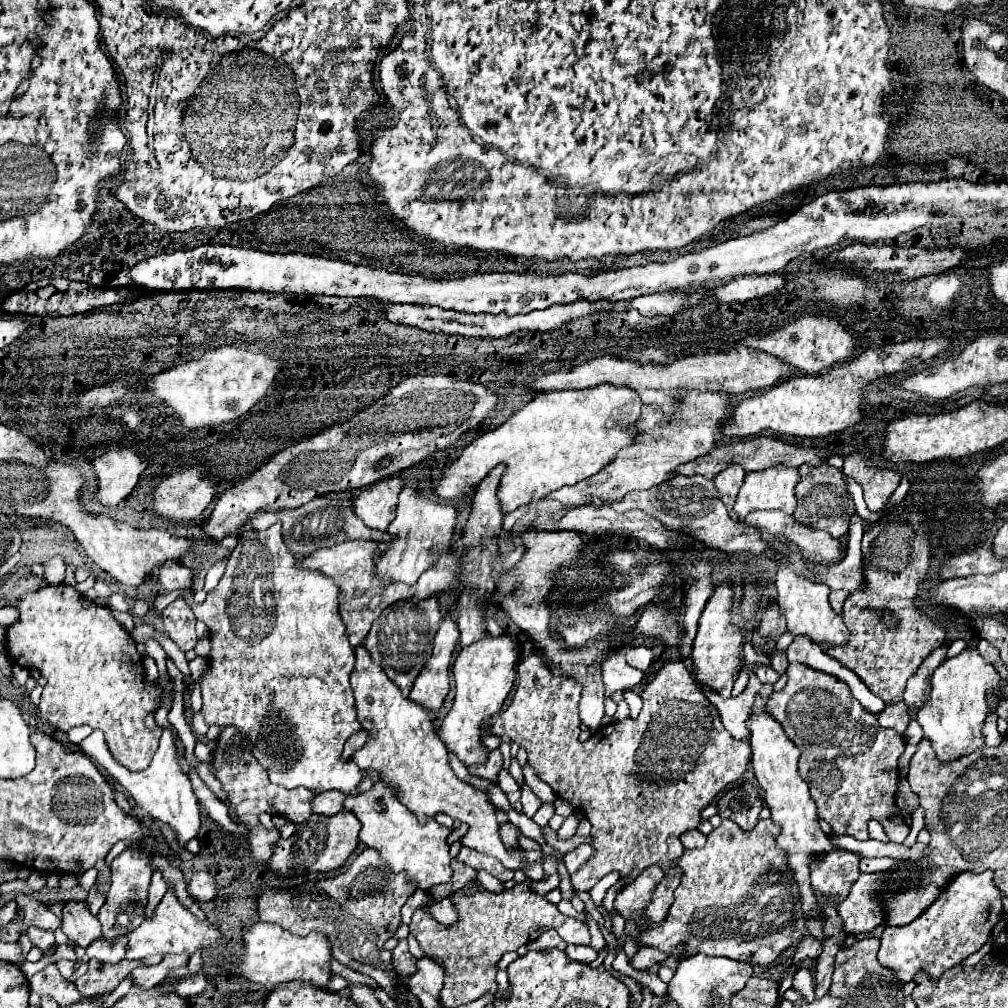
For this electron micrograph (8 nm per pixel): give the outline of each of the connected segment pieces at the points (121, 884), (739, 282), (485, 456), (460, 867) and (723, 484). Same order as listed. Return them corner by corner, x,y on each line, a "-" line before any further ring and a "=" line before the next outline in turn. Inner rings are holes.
133,847
133,849
125,849
119,857
113,859
111,863
111,889
107,893
107,901
105,905
101,907
99,911
99,921
103,925
103,937
105,939
113,939
113,937
119,937
123,935
123,929
117,929
115,927
115,913
117,911
125,911
131,915
131,927
137,927
141,921
143,921
143,909
141,907
135,907
133,903
145,903
147,901
147,891
149,891
149,883
151,883
151,861
153,861
153,855
143,851
141,847
-
137,887
137,891
133,893
131,889
=
749,275
731,279
727,285
715,289
713,299
719,303
745,303
749,299
781,289
783,285
785,279
781,275
=
613,383
579,391
539,393
507,423
473,441
443,473
437,493
447,501
461,497
477,487
495,465
505,463
507,469
497,493
503,513
545,499
551,491
563,485
575,485
611,463
617,451
635,439
635,419
639,419
639,411
639,395
629,387
615,387
-
627,427
631,427
631,435
627,435
=
457,859
451,861
451,867
453,867
451,883
445,883
445,885
439,885
439,887
431,889
431,893
437,895
439,899
441,899
443,895
449,895
449,893
453,893
453,891
457,891
457,889
463,889
463,887
467,887
467,885
471,885
471,883
477,883
477,871
475,871
475,869
467,867
465,863
457,861
=
727,467
723,473
719,473
713,481
715,481
715,487
719,491
719,497
721,501
725,503
725,507
729,509
729,515
735,519
737,515
733,513
733,503
735,503
735,497
739,493
739,487
743,485
743,477
745,477
745,471
743,467

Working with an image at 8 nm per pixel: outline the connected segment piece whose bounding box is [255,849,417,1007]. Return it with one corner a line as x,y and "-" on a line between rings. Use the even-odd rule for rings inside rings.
365,849
343,873
315,881
313,891
307,895
287,889
261,887
255,903
259,921
277,923
295,935
307,935
311,931
327,935
333,957
339,963
363,975
367,973
379,983
379,987
383,987
383,991
387,991
389,997
397,1001
397,1005
405,1007
391,981
395,975
391,967
391,951
383,951
383,943
399,929
399,911
415,889
417,887
409,883
403,873
391,873
387,867
383,867
383,861
375,849

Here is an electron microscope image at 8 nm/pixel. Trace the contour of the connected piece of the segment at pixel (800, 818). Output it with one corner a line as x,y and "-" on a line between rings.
761,695
755,697
755,709
751,711
747,719
747,729
749,729
749,743
753,749
751,765
755,771
755,777
765,791
765,803
771,809
771,819
781,825
781,835
777,837
777,845
787,851
789,857
789,867
795,875
795,881
801,891
801,901
803,909
807,915
815,915
817,905
813,897
813,889
809,885
809,857
815,853
829,853
833,851
833,845
827,841
825,833
817,825
817,807
809,795
807,783
801,779
797,773
797,763
799,763
799,749
795,743
787,739
787,733
783,731
781,723
773,719
773,715
767,713
765,701

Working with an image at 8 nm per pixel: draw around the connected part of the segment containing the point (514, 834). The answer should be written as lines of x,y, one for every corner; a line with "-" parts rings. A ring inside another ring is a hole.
507,821
507,823
501,823
501,825
499,825
499,835
501,835
501,841
505,843
507,851
519,849
521,831
519,831
517,825
513,825
513,823
509,823
509,821

